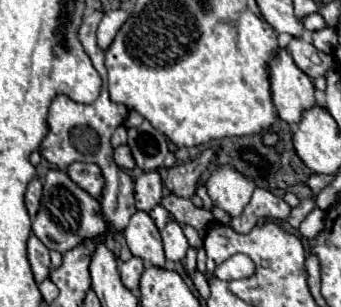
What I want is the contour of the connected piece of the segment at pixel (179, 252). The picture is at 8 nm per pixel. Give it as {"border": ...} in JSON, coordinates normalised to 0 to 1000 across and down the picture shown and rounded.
{"border":[[[499,720],[481,746],[475,746],[475,779],[481,779],[481,818],[487,818],[487,844],[499,850],[534,850],[545,837],[545,811],[551,811],[551,779],[534,759],[534,739],[516,720]]]}

